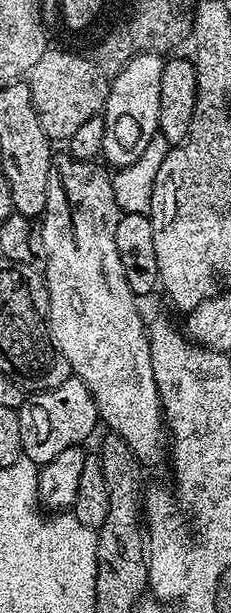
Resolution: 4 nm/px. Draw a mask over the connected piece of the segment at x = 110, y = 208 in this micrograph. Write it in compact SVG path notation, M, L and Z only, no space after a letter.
M68 153L58 154L55 159L55 177L50 178L45 214L39 223L39 243L45 246L49 258L49 264L43 267L45 287L49 290L49 336L57 354L69 363L70 372L82 379L93 395L98 420L104 426L106 423L112 434L127 441L138 459L155 461L161 446L167 443L167 424L161 414L161 398L151 369L147 323L141 320L138 296L127 285L127 273L123 273L123 261L119 261L119 245L115 245L115 229L123 212L115 201L110 172L104 169L100 162L74 159Z

